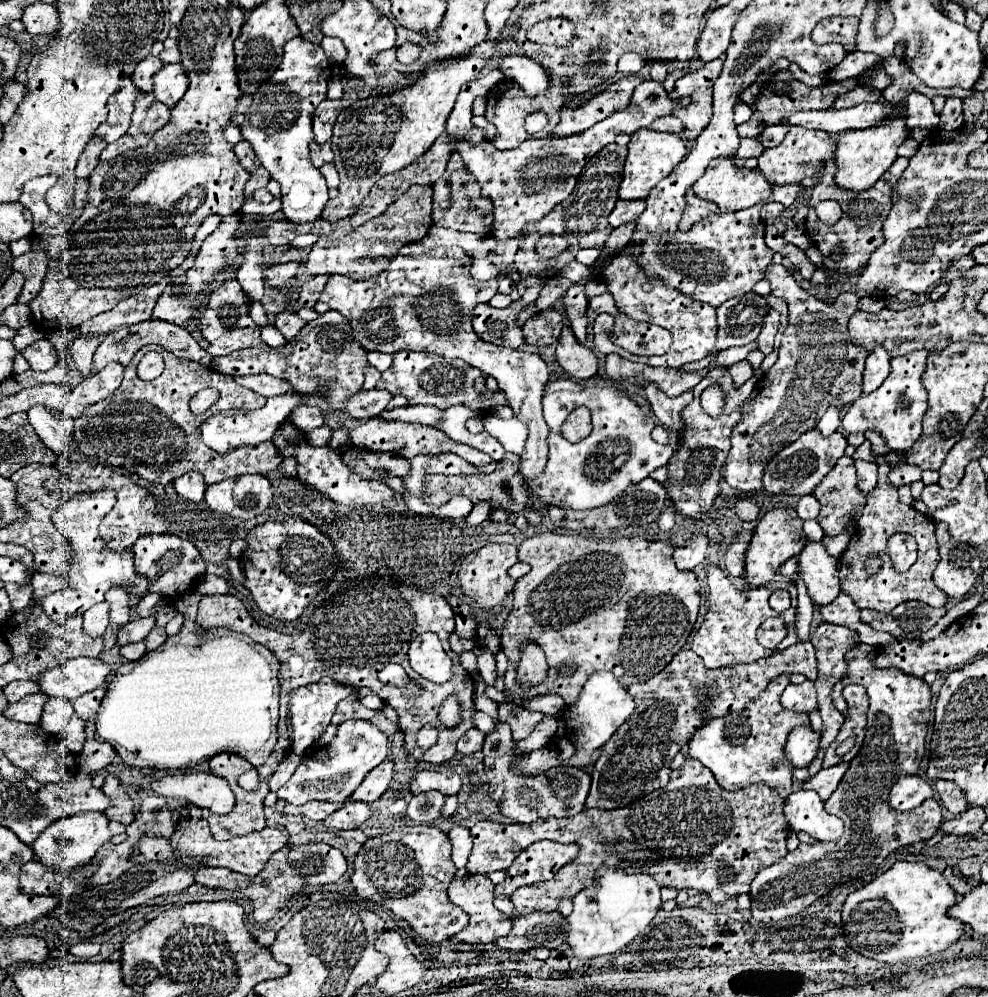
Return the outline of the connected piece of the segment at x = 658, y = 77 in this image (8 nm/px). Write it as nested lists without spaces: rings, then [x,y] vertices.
[[[656,61],[656,63],[652,63],[652,67],[650,67],[650,77],[656,81],[656,83],[664,83],[666,81],[666,77],[668,77],[668,69],[666,69],[666,65],[662,63],[662,61]]]

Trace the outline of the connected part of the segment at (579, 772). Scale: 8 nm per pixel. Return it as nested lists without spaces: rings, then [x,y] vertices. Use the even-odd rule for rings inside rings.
[[[496,721],[496,729],[484,739],[484,767],[490,783],[490,797],[496,801],[500,813],[514,823],[532,823],[548,817],[574,817],[584,809],[584,801],[590,789],[590,775],[584,769],[560,765],[540,775],[518,775],[512,771],[512,763],[526,753],[516,753],[508,725]]]

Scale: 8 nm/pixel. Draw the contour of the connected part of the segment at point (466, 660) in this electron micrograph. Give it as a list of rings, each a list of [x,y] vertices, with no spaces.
[[[466,651],[460,655],[460,665],[474,677],[478,677],[478,665],[476,665],[476,655],[474,651]]]

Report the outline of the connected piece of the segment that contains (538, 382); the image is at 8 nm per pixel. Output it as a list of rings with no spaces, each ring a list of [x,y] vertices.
[[[410,243],[402,247],[390,261],[388,269],[364,279],[364,281],[352,281],[352,277],[346,275],[332,275],[320,293],[320,301],[326,303],[330,309],[340,311],[348,321],[354,331],[356,343],[366,349],[366,351],[382,351],[382,353],[398,353],[402,349],[410,351],[428,351],[428,353],[438,353],[444,357],[460,357],[468,365],[478,367],[486,375],[492,375],[500,389],[506,393],[510,407],[514,409],[516,419],[520,419],[528,427],[528,441],[524,447],[524,453],[520,457],[520,475],[524,477],[524,487],[528,491],[530,499],[538,499],[536,493],[530,487],[530,481],[538,477],[548,461],[548,445],[546,445],[546,435],[548,435],[548,425],[542,415],[542,393],[544,385],[548,383],[550,369],[548,365],[540,359],[540,355],[534,353],[524,353],[524,351],[512,351],[506,347],[496,347],[490,343],[484,343],[472,329],[472,309],[478,303],[486,303],[496,295],[496,279],[492,281],[476,281],[470,277],[470,265],[472,257],[460,249],[460,247],[450,247],[450,249],[422,249],[417,243]]]

